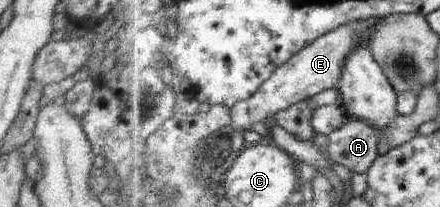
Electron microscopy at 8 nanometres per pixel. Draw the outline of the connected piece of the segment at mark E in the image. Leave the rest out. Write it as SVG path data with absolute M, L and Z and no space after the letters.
M378 22L348 23L305 47L304 51L300 51L300 54L292 57L290 62L281 66L275 75L272 75L272 78L268 79L263 87L260 87L259 94L254 95L251 99L240 101L235 106L232 125L242 132L249 131L250 125L253 123L274 122L282 111L286 111L302 101L311 100L324 90L338 89L342 71L346 68L350 55L358 49L358 44L371 43L372 35L376 31L375 25Z

